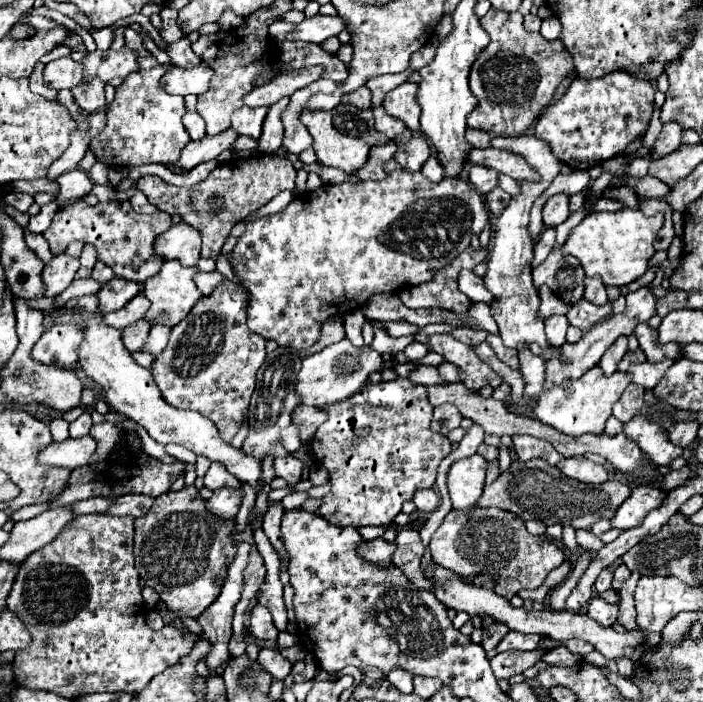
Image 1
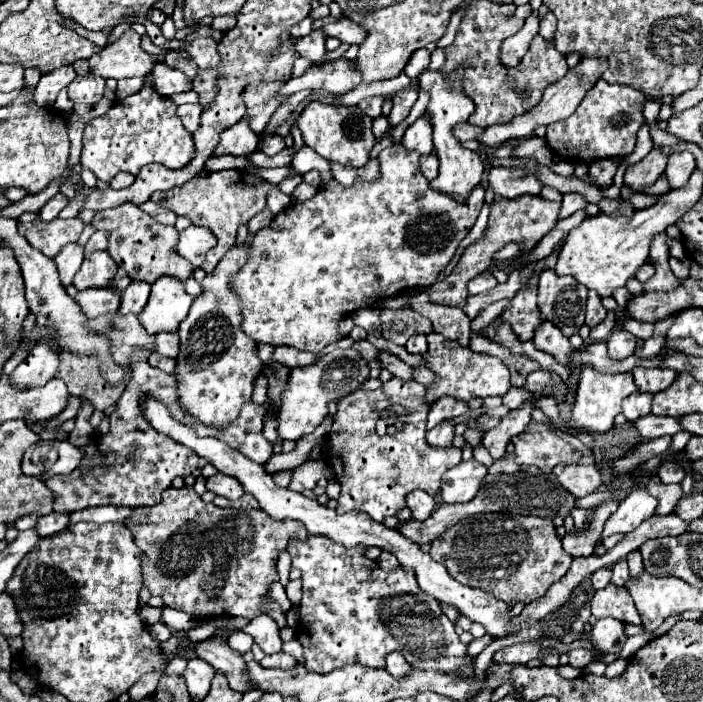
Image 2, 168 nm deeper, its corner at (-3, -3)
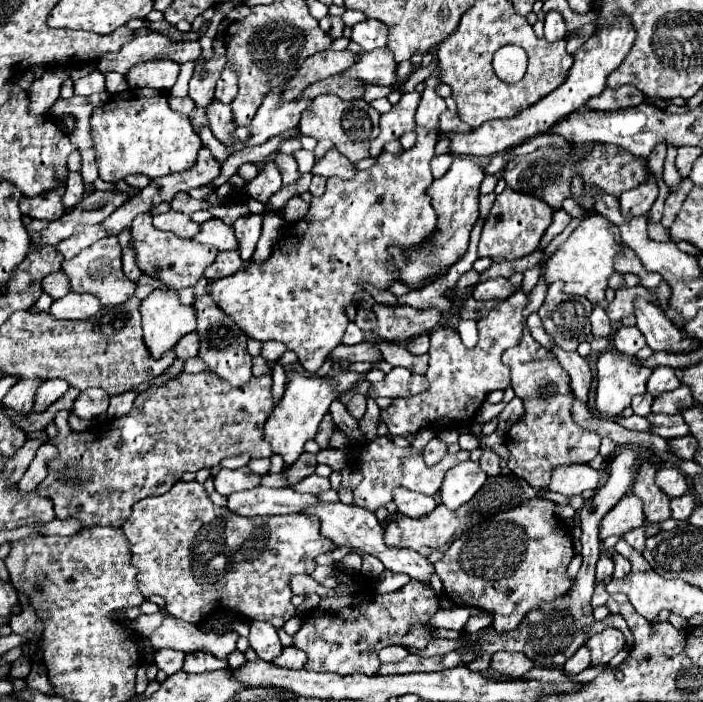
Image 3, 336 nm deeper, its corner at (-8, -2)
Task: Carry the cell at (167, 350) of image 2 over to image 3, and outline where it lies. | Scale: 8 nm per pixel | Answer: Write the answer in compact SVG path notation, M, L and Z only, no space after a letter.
M187 333L175 345L175 353L183 361L189 359L189 357L195 357L197 355L197 349L199 349L199 345L197 345L197 333Z

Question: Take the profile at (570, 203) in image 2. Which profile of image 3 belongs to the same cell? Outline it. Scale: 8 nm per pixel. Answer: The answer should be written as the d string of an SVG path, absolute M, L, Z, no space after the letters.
M559 209L559 211L553 215L553 223L551 223L551 227L545 231L545 235L543 235L539 247L549 245L549 241L551 241L555 235L559 235L559 233L565 229L565 225L567 225L569 221L571 221L571 215L567 215L563 209Z

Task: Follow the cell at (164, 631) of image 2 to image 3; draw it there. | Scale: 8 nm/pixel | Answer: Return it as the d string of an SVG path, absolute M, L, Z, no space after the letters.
M167 615L167 619L163 621L163 625L159 629L153 631L153 639L151 645L155 651L159 649L177 649L183 653L191 653L191 651L209 651L213 653L217 659L227 661L229 653L235 651L235 643L237 643L237 633L225 633L225 635L217 635L215 631L203 631L197 625L179 621L171 615Z

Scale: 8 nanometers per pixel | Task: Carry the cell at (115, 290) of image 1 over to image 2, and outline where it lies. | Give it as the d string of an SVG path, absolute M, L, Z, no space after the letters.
M88 288L80 292L74 300L78 302L80 310L88 314L88 318L96 318L100 314L112 314L120 306L120 296L116 296L112 290L106 288Z

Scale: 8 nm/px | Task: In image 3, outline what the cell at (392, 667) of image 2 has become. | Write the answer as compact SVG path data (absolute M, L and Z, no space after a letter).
M391 645L391 647L381 649L379 659L381 659L381 663L397 663L397 661L405 659L407 655L409 655L407 649L401 649L401 647L397 647L397 645Z

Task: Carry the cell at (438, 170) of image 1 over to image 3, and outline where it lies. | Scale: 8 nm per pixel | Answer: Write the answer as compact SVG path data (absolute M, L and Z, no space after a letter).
M451 153L435 155L435 157L431 159L431 171L433 171L433 177L435 177L435 179L441 177L441 175L445 173L445 169L449 169L451 161L453 161L453 155L451 155Z

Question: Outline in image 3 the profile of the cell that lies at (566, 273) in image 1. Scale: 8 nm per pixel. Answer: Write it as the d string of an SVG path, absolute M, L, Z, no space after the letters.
M555 281L549 285L545 303L539 309L545 331L565 351L575 351L581 341L591 333L589 317L577 315L577 309L569 309L569 295L563 293L563 283Z

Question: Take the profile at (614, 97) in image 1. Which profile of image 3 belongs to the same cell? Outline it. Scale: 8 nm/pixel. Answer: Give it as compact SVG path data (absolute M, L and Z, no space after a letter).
M623 85L617 89L607 87L601 95L589 99L587 107L591 111L617 111L617 109L625 109L625 107L635 107L643 101L645 101L645 95L637 87Z

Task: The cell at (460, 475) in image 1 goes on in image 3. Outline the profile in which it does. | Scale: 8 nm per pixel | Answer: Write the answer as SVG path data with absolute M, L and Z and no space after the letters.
M465 461L447 471L441 485L441 503L449 509L459 509L465 505L487 481L487 473L477 461Z

